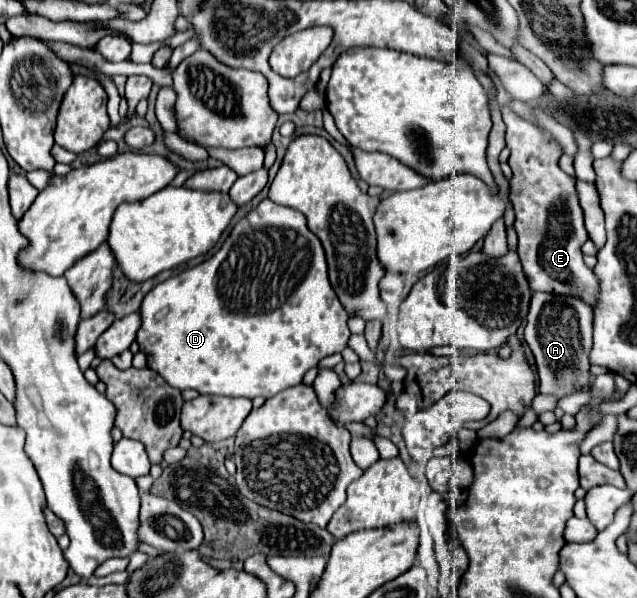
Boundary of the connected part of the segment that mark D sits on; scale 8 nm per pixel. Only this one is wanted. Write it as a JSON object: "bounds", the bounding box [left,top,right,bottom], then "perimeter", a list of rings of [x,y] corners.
{"bounds":[137,198,349,398],"perimeter":[[[265,198],[259,202],[257,208],[253,208],[243,220],[239,220],[233,230],[231,236],[225,240],[225,244],[219,248],[219,252],[215,256],[211,256],[209,260],[167,278],[165,282],[157,284],[141,302],[139,308],[141,314],[141,328],[137,330],[137,344],[139,350],[143,354],[147,354],[147,366],[157,372],[163,380],[167,380],[169,386],[185,390],[185,388],[193,388],[199,394],[215,394],[215,396],[245,396],[245,398],[255,398],[255,396],[263,396],[263,398],[271,398],[277,392],[297,386],[303,380],[303,374],[309,368],[315,368],[317,362],[325,356],[331,356],[335,352],[341,352],[347,348],[349,342],[349,328],[347,328],[347,320],[349,314],[343,308],[341,300],[337,298],[335,290],[329,284],[327,278],[327,262],[325,262],[325,252],[321,250],[321,242],[319,238],[307,228],[307,220],[301,212],[275,204],[273,200]]]}

